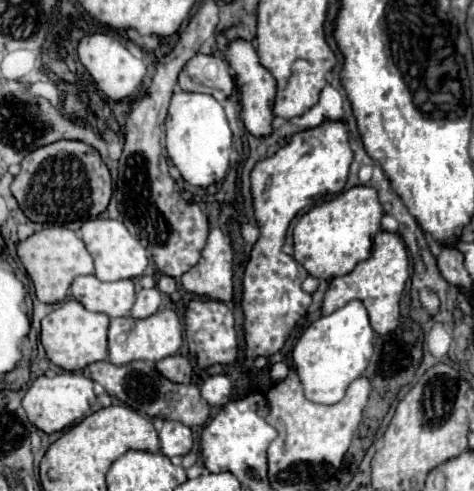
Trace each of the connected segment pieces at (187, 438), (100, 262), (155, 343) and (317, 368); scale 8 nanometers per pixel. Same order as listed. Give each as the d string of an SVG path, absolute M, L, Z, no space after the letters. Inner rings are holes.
M164 423L160 431L160 447L166 457L182 457L192 449L192 431L182 423Z
M88 219L84 221L82 229L82 241L86 243L86 249L90 251L94 265L96 265L96 277L102 281L120 281L120 279L136 279L144 275L144 269L148 265L148 253L146 249L134 239L128 229L114 219Z
M160 309L158 313L146 317L146 319L134 319L134 317L122 317L112 319L108 329L108 351L110 351L110 363L122 365L136 359L146 361L160 361L168 355L176 355L182 345L182 325L172 309Z
M358 299L346 303L332 315L310 323L292 351L292 363L304 387L306 399L320 405L338 403L346 393L346 387L366 371L372 357L372 345L374 331L370 327L366 307Z

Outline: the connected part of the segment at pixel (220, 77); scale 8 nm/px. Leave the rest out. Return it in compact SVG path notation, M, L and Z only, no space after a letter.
M202 53L188 61L178 76L178 83L184 91L208 93L216 101L224 101L234 89L234 79L228 73L228 63L220 57Z

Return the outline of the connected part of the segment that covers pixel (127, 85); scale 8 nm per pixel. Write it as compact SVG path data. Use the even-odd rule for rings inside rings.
M114 35L84 37L78 45L78 55L98 89L104 91L110 99L126 99L126 95L136 91L142 83L142 61L136 59L122 43L118 43Z

